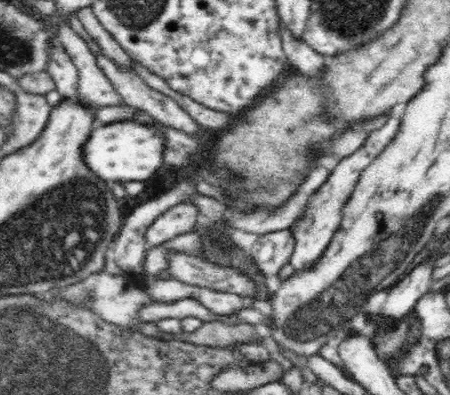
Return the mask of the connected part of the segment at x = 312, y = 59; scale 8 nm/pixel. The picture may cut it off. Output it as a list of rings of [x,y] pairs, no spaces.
[[[281,19],[278,24],[280,24],[278,30],[280,30],[283,51],[289,59],[291,68],[296,65],[298,71],[300,71],[302,75],[306,75],[306,77],[314,77],[314,79],[320,77],[320,75],[322,75],[320,71],[326,69],[326,65],[324,65],[324,57],[312,50],[303,39],[296,40],[296,38],[294,38],[294,36],[287,30],[287,27],[283,25]]]

